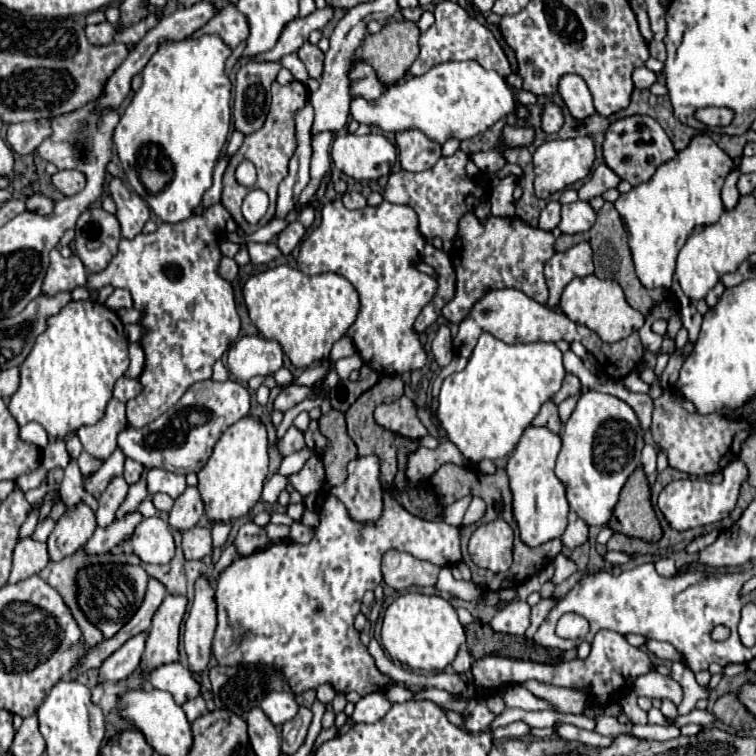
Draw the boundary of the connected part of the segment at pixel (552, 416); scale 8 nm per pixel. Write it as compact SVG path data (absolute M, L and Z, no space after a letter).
M553 400L545 402L545 404L541 406L541 412L535 416L535 420L533 420L531 424L535 424L535 426L547 426L547 428L553 430L553 432L561 432L563 422L561 422L561 418L559 418L557 404L555 404Z

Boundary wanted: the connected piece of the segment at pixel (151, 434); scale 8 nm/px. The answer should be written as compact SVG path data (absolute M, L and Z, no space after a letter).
M195 382L195 386L191 386L191 390L187 390L187 394L183 394L183 398L171 410L167 410L145 428L125 428L119 434L117 444L125 456L141 462L143 466L165 468L175 474L189 474L207 462L219 436L233 422L247 416L249 408L251 404L247 388L239 382Z

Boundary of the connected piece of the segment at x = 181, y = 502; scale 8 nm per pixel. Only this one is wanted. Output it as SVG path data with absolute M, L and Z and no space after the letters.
M187 486L187 490L175 500L173 510L169 512L169 526L175 530L187 530L195 526L205 513L205 506L199 490L195 486Z

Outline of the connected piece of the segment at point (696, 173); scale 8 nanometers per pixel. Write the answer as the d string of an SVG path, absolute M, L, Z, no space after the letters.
M699 134L691 140L691 144L685 150L677 152L675 158L671 158L669 162L659 166L659 170L651 176L649 182L643 182L643 184L635 186L631 192L621 194L617 198L615 208L627 224L629 238L631 238L629 248L633 254L635 272L645 288L669 288L671 280L673 280L673 272L675 272L675 258L677 258L681 246L685 244L685 240L689 238L691 230L695 226L709 226L719 220L719 216L723 214L721 188L723 188L723 180L727 178L731 168L733 168L731 156L725 154L711 140L711 136Z

